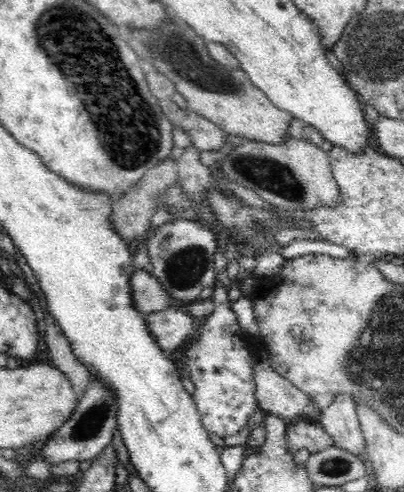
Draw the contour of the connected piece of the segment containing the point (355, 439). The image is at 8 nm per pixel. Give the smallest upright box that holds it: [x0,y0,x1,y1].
[320,393,366,457]

